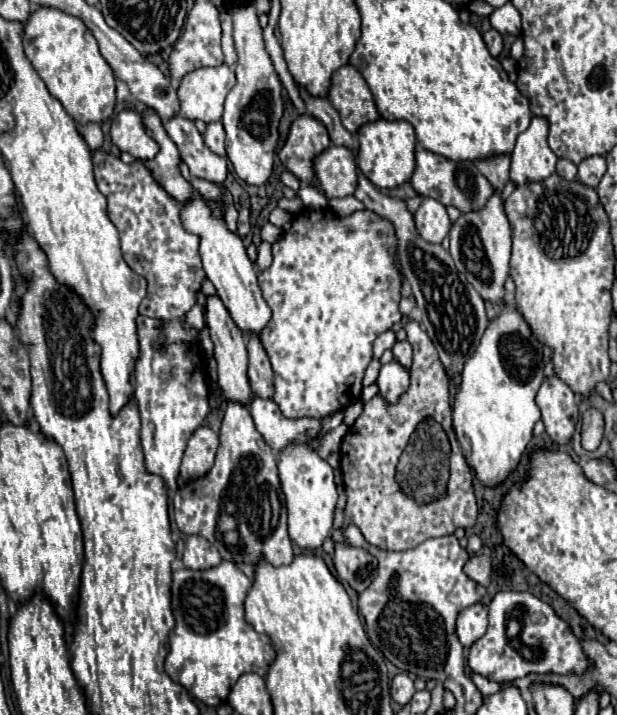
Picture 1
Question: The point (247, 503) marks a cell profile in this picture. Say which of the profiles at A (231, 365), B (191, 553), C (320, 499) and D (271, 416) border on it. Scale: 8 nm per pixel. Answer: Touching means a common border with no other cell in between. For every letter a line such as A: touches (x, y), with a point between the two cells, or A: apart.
A: touches (238, 403)
B: touches (209, 543)
C: touches (283, 499)
D: touches (260, 433)

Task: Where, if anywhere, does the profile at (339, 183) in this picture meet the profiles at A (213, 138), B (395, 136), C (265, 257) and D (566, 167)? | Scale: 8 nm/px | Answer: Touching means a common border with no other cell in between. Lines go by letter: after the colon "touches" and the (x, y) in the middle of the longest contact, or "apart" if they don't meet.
A: apart
B: touches (357, 161)
C: apart
D: apart

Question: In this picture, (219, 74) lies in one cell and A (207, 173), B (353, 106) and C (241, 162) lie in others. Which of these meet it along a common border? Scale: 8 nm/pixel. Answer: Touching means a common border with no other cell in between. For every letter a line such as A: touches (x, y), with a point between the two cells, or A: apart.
A: touches (185, 117)
B: apart
C: touches (228, 93)

